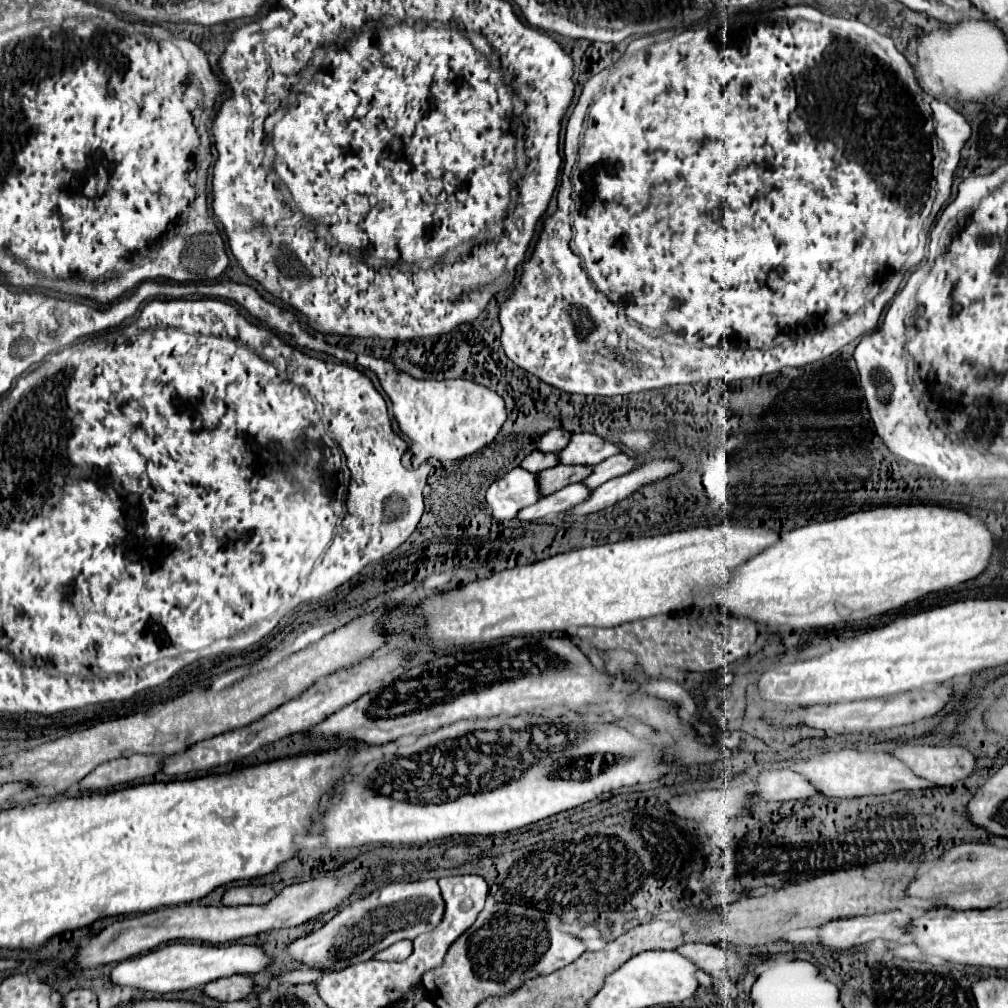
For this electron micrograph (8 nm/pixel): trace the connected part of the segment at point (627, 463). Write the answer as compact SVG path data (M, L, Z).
M620 452L620 454L612 456L612 458L600 462L598 466L594 466L592 476L588 476L588 478L584 480L584 484L586 484L588 488L596 488L596 486L600 486L602 482L608 482L610 478L616 478L616 476L622 476L622 474L634 470L640 462L642 462L640 458L634 458L634 456L628 456L628 454Z

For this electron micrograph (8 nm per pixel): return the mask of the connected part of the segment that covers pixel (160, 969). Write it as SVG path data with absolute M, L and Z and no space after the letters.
M174 942L166 944L162 948L156 948L140 958L130 958L120 962L112 970L112 982L120 986L130 986L140 992L154 992L154 994L166 994L176 990L188 990L204 986L218 978L228 978L234 974L246 974L254 976L258 972L264 972L272 964L272 956L264 952L262 946L254 944L222 944L213 945L202 942Z

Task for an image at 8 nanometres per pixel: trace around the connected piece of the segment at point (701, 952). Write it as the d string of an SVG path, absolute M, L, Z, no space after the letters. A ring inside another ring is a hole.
M682 944L676 948L676 952L680 952L690 962L696 962L696 966L700 966L700 970L710 972L710 974L718 974L720 970L726 968L726 954L718 946Z

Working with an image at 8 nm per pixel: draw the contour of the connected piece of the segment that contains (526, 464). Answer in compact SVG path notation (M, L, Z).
M536 450L536 452L532 452L532 454L528 454L528 456L524 458L522 468L532 470L532 472L542 472L542 470L552 468L552 466L558 466L558 464L560 464L558 454L548 454L548 452Z

